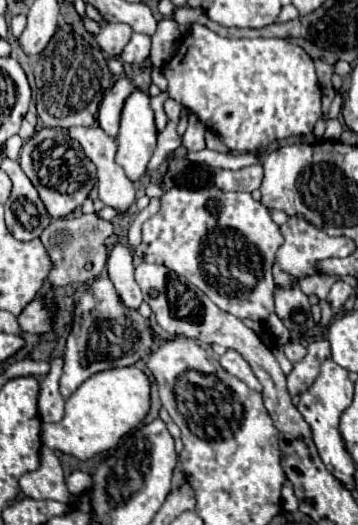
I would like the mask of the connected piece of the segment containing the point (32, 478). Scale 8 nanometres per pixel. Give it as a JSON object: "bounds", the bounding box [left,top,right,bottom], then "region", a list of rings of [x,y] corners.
{"bounds":[19,447,71,503],"region":[[[41,447],[39,469],[25,473],[19,479],[21,491],[31,499],[53,499],[61,503],[69,503],[71,493],[63,481],[63,469],[59,459],[53,455],[49,447]]]}

